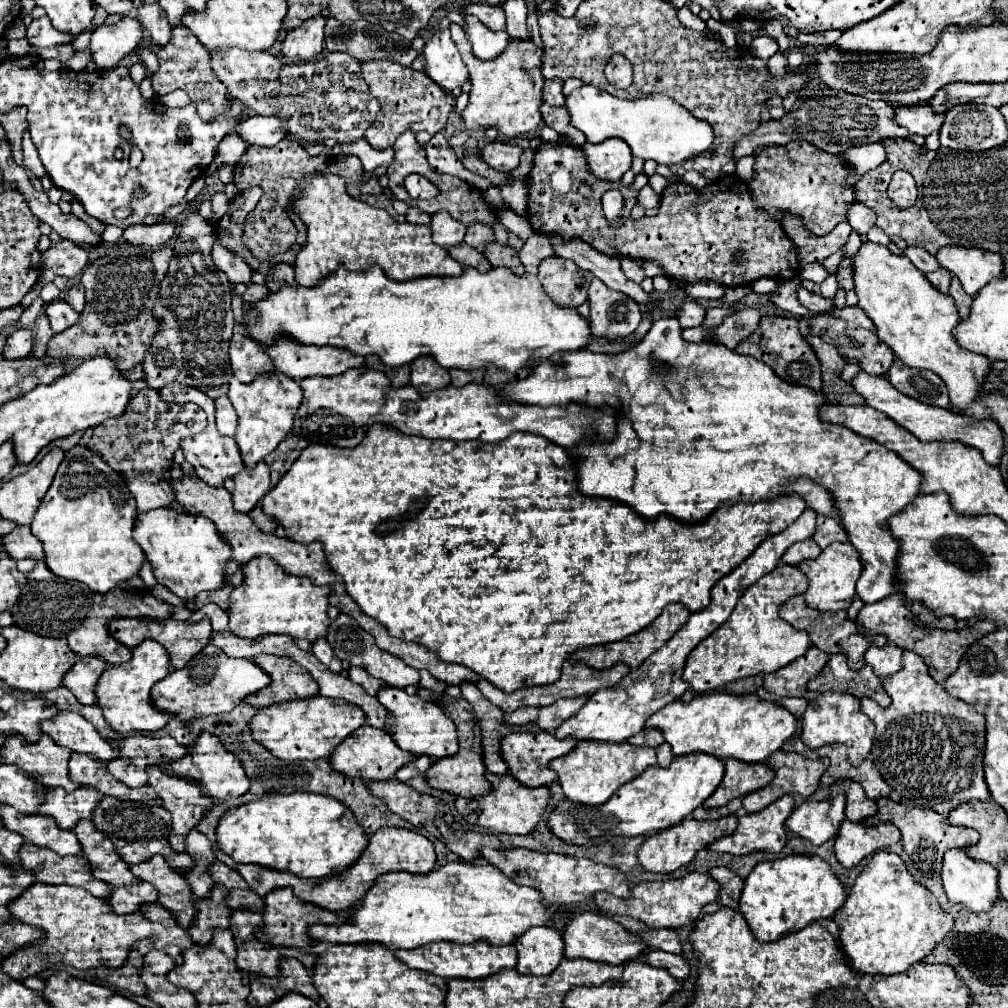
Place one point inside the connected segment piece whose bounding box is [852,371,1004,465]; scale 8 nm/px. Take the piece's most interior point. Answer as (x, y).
(928, 423)

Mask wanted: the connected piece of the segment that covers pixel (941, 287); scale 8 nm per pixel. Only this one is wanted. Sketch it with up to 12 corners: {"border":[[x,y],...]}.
{"border":[[946,269],[928,273],[928,281],[942,293],[948,293],[950,277]]}

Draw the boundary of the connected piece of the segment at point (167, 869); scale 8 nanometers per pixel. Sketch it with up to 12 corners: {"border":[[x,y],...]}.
{"border":[[162,855],[130,871],[158,889],[158,905],[190,927],[194,895]]}

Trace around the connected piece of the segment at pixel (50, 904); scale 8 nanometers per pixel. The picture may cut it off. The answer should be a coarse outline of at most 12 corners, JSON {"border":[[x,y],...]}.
{"border":[[34,883],[8,907],[44,931],[4,957],[16,981],[120,967],[162,931],[82,887]]}

